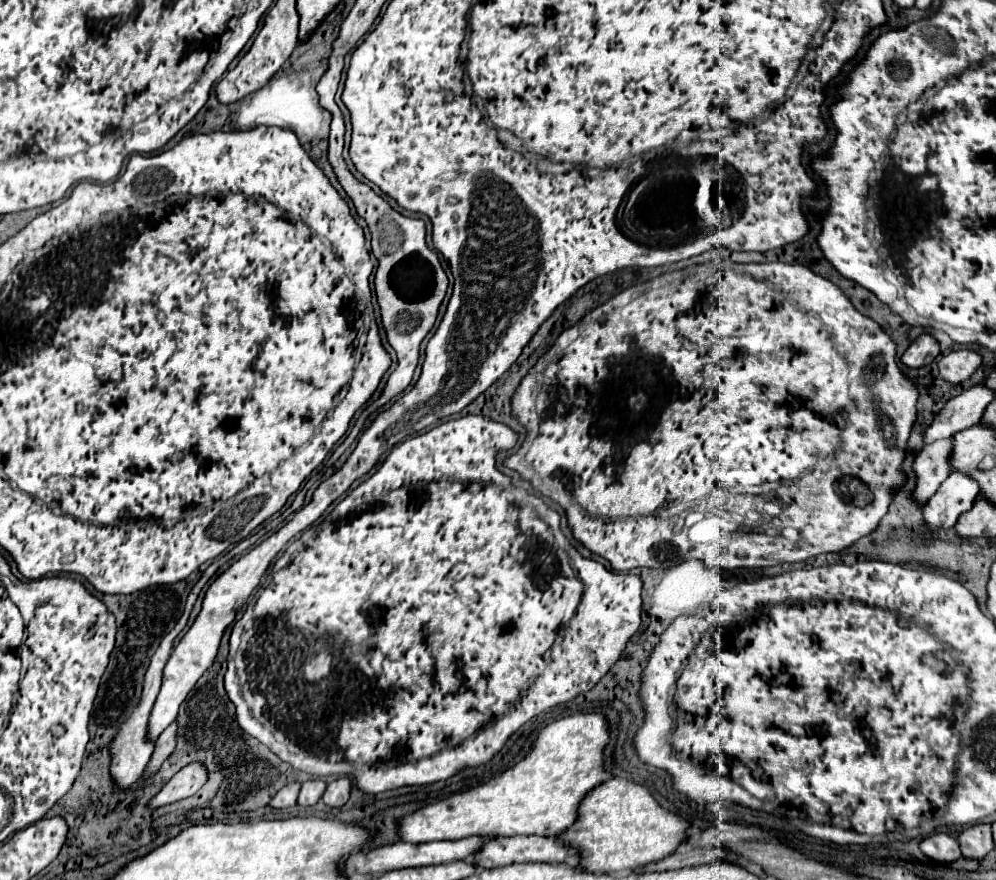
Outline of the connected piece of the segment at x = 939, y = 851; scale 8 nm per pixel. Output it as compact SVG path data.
M934 833L930 837L924 837L920 841L920 849L926 857L940 863L952 863L962 855L958 841L948 833Z

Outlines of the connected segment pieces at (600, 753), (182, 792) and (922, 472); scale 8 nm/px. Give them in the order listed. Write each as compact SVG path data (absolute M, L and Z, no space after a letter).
M576 713L570 717L558 719L540 731L530 755L524 761L516 763L508 771L486 781L484 785L472 787L464 793L456 793L448 799L426 805L424 809L404 817L400 823L400 837L402 841L408 841L408 843L428 843L428 841L442 841L442 839L456 841L472 835L556 837L578 821L578 809L584 797L604 781L612 779L612 775L604 767L604 749L608 741L610 741L610 725L602 713Z
M192 763L184 769L180 769L164 787L162 791L150 799L148 809L160 809L172 803L178 803L182 799L192 797L202 785L206 783L206 769L202 763Z
M936 441L934 445L926 445L922 451L916 453L914 459L914 473L916 473L916 487L914 487L914 503L924 507L926 501L936 493L940 483L948 477L948 459L950 459L950 441Z

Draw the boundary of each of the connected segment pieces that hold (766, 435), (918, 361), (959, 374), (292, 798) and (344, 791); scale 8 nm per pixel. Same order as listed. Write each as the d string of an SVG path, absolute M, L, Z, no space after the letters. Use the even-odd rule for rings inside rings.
M718 259L694 265L690 269L666 273L642 285L628 287L610 301L606 301L604 305L590 311L578 325L566 329L556 339L552 349L522 379L520 387L512 397L512 411L526 425L528 435L522 447L506 459L506 465L518 471L544 495L560 503L568 513L568 523L574 529L574 537L580 543L584 543L592 553L608 559L614 571L628 571L634 567L666 569L688 559L700 559L704 561L706 567L720 567L720 569L772 567L782 563L806 561L820 553L842 551L860 537L876 529L878 521L888 511L890 493L896 487L902 487L906 481L906 475L900 471L900 465L904 461L910 429L916 421L916 399L918 399L916 387L904 377L896 361L896 345L872 319L858 313L852 307L852 303L846 299L846 295L828 279L812 273L804 265L788 265L788 263L738 265L732 261ZM854 381L858 381L858 407L856 407L856 395L850 389ZM552 437L556 437L556 443L550 441ZM862 483L866 483L868 487L866 493L862 493ZM771 488L775 491L765 491ZM784 492L788 492L790 497L790 501L786 503L779 499L763 499L778 498ZM749 504L754 504L754 509L774 520L774 532L776 532L774 537L766 533L746 533L744 525L740 523L740 512L741 507L744 512L748 512Z
M920 335L902 355L902 365L904 367L910 367L910 369L920 369L920 367L926 367L930 365L940 353L940 347L938 343L934 341L934 337L930 335Z
M968 349L952 351L946 357L938 361L938 371L942 379L946 379L952 385L960 385L970 379L970 375L978 369L980 365L980 355Z
M288 783L280 793L274 795L274 799L270 801L270 807L274 809L288 809L296 805L296 797L300 791L300 783Z
M336 779L336 781L330 781L324 795L322 795L322 801L328 805L328 807L342 807L350 797L350 781L348 779Z

